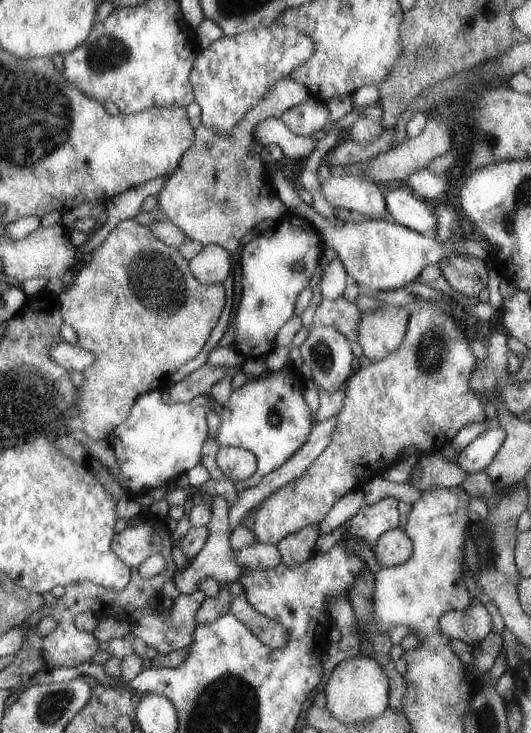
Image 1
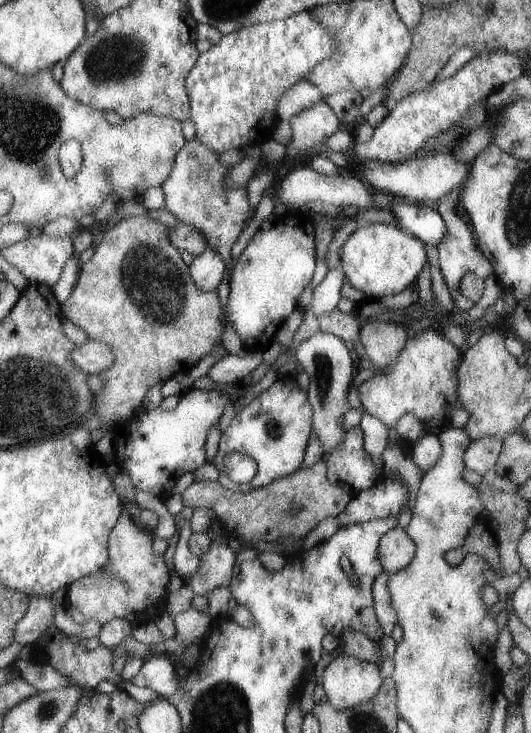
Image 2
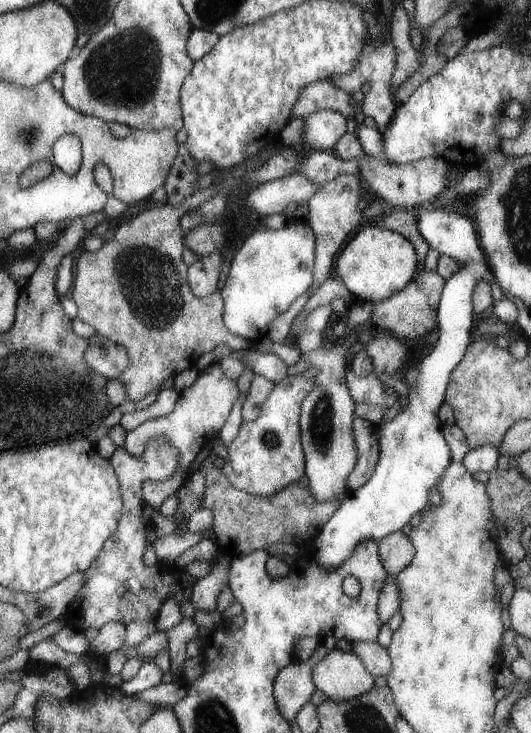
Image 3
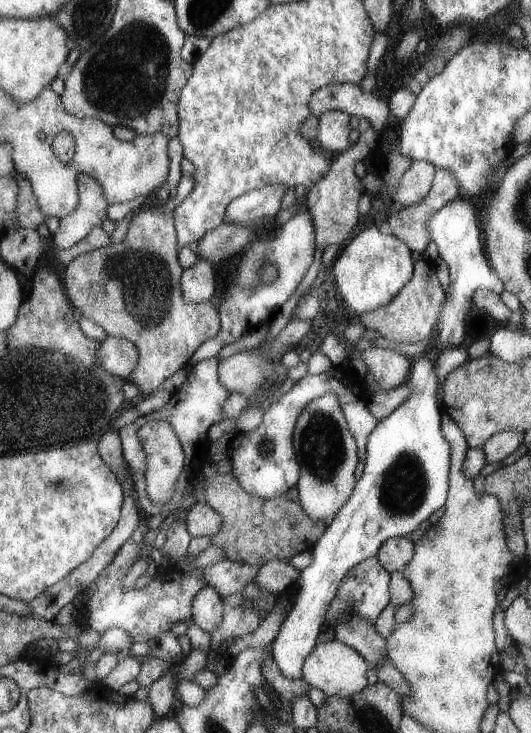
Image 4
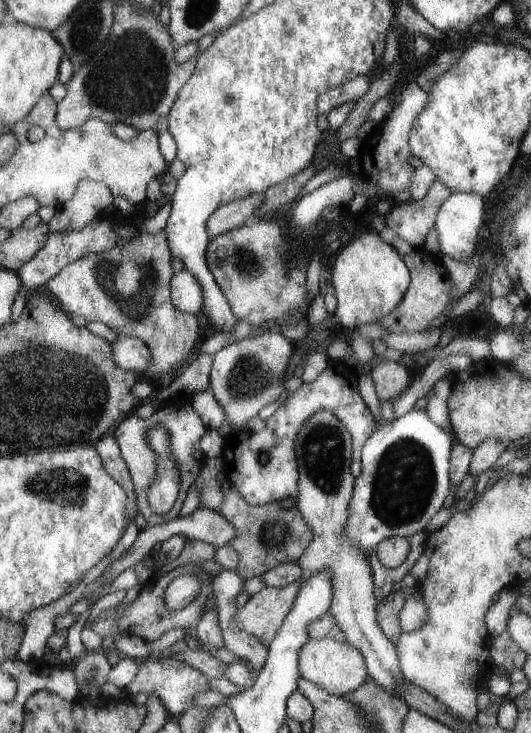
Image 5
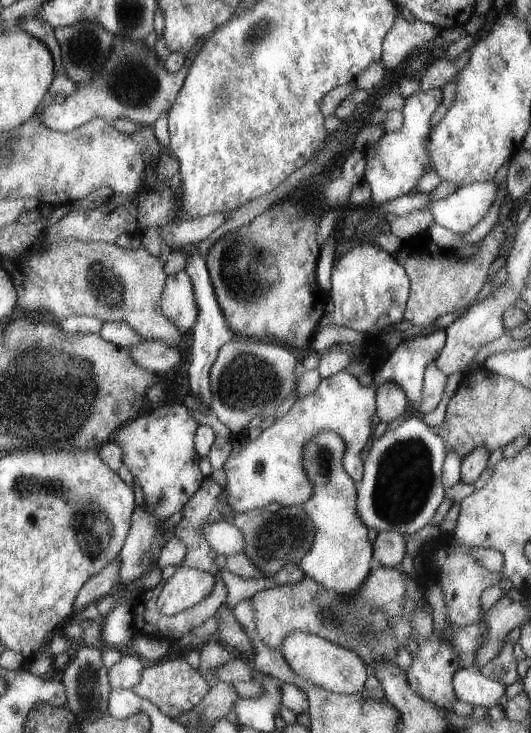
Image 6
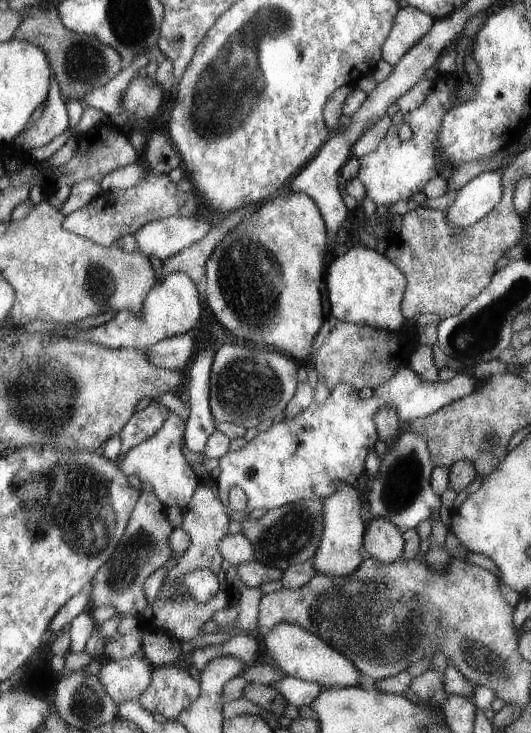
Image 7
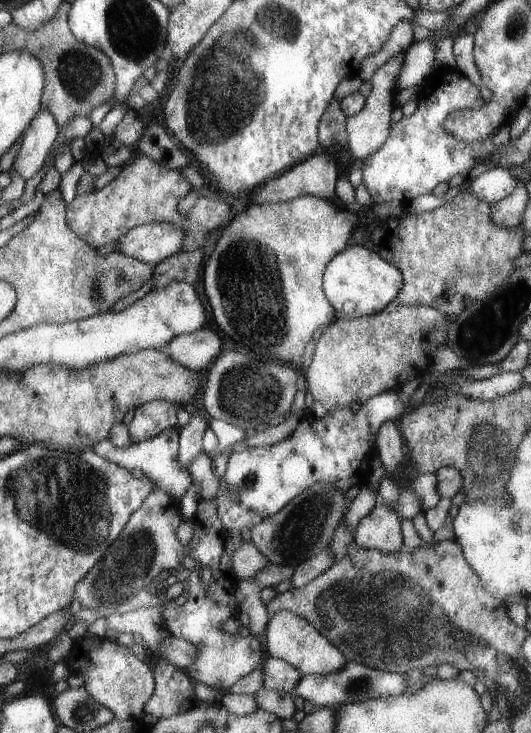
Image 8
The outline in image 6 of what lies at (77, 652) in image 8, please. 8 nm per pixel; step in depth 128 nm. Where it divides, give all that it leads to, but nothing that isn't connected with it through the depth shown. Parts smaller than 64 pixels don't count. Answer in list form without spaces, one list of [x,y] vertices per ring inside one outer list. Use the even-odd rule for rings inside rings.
[[[123,650],[121,660],[108,672],[111,690],[131,689],[142,678],[146,663],[138,656]]]

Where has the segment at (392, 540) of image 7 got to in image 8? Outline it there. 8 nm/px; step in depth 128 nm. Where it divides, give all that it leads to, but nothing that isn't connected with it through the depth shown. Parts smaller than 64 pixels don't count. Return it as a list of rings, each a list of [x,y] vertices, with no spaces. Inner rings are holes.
[[[376,504],[358,522],[353,542],[360,548],[392,554],[401,550],[403,543],[401,519],[388,505]]]

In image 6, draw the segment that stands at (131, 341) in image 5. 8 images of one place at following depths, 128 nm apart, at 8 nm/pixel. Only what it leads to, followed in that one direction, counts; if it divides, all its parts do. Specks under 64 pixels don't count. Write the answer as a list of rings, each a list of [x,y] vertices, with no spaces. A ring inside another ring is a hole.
[[[146,340],[125,348],[134,364],[152,373],[162,375],[180,363],[178,346],[168,346],[160,340]]]

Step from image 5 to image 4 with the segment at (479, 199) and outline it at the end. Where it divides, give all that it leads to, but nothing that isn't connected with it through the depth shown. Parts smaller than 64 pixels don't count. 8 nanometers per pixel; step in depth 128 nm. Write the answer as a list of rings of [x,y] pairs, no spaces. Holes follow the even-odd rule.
[[[459,196],[435,212],[428,220],[428,234],[449,270],[444,304],[435,327],[440,350],[429,352],[428,348],[422,357],[412,360],[410,376],[406,381],[410,390],[408,398],[373,428],[366,446],[362,476],[357,479],[348,502],[336,512],[322,536],[313,544],[312,563],[301,571],[297,586],[293,588],[294,601],[290,612],[286,613],[272,642],[271,657],[286,678],[302,678],[302,666],[319,643],[318,636],[326,623],[326,612],[348,571],[355,564],[376,556],[387,540],[408,537],[412,531],[425,526],[428,518],[447,500],[451,446],[440,428],[443,407],[436,396],[440,390],[440,378],[436,374],[438,358],[462,344],[466,336],[464,321],[467,321],[469,308],[473,306],[473,293],[478,289],[488,289],[500,294],[504,283],[488,266],[482,252],[476,205],[468,197]]]

